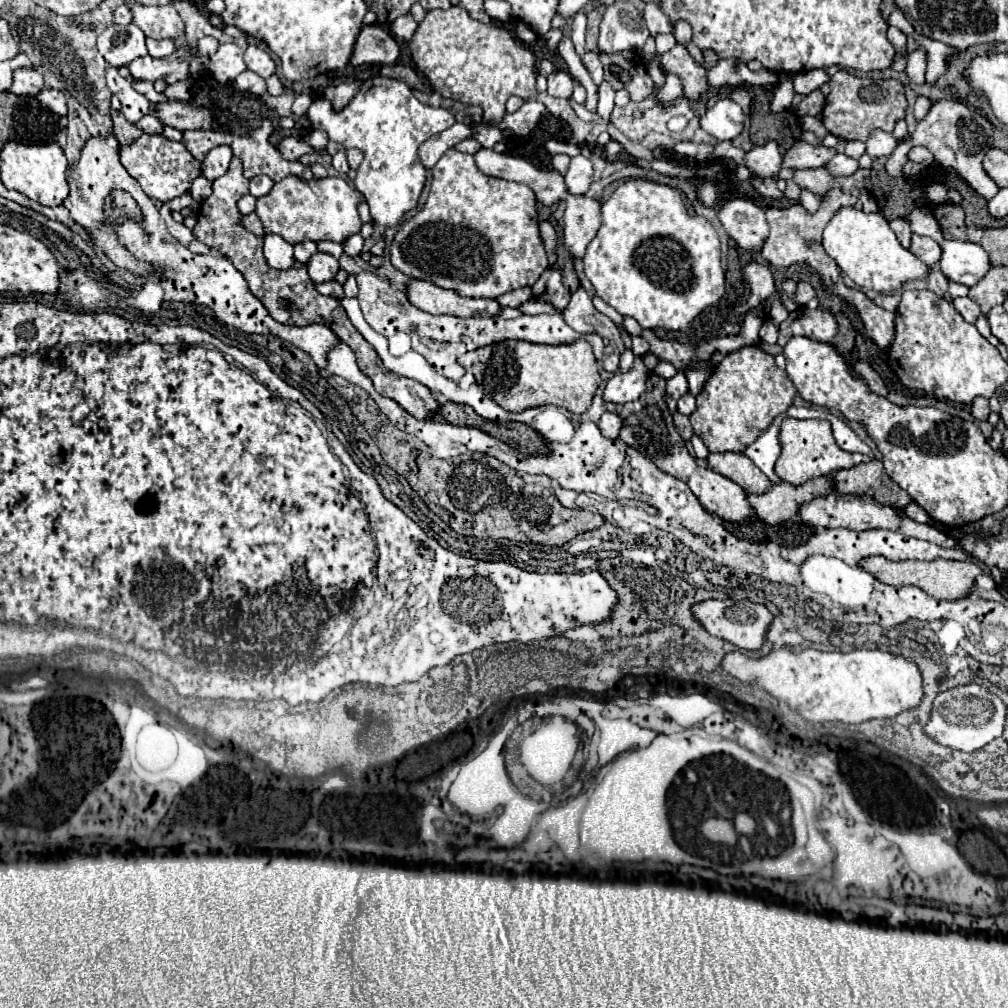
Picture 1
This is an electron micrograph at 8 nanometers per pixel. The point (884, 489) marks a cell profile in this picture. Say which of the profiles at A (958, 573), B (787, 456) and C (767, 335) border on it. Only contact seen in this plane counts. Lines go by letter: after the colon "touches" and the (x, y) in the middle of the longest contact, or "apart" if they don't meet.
A: apart
B: touches (848, 467)
C: apart

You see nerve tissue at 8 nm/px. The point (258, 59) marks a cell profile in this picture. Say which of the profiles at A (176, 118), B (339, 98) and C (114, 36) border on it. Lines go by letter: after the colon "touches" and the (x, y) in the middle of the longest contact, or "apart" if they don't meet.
A: apart
B: apart
C: apart

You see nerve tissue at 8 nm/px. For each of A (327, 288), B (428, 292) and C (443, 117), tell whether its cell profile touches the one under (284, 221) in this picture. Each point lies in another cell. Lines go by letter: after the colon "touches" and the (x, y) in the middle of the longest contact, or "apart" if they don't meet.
A: apart
B: apart
C: touches (357, 190)

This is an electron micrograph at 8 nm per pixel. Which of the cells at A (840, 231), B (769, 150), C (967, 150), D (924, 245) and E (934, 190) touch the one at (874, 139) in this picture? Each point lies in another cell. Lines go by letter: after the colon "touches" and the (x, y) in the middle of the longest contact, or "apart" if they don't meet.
A: apart
B: apart
C: touches (894, 148)
D: apart
E: apart

